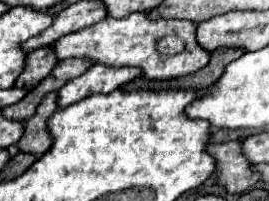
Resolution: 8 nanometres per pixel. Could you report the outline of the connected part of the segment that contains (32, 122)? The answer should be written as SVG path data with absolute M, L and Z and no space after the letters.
M47 93L43 97L43 101L39 103L35 115L23 123L25 131L17 143L19 151L41 157L51 147L51 135L47 133L45 123L51 117L51 113L55 111L55 107L57 107L57 93Z

